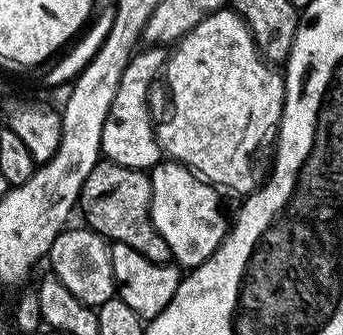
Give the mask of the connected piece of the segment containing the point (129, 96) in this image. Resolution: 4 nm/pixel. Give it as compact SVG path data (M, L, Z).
M145 47L133 54L119 81L119 89L103 123L101 156L106 161L132 169L150 170L162 160L161 144L157 141L155 120L149 114L149 84L165 68L167 53L161 47Z

